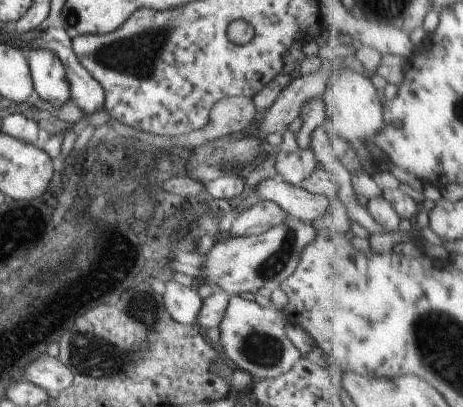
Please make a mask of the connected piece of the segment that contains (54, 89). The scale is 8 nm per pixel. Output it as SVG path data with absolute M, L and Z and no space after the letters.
M29 49L30 79L35 93L53 107L69 99L69 83L59 59L49 49Z

